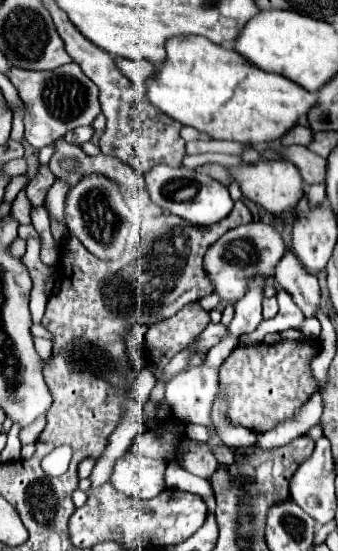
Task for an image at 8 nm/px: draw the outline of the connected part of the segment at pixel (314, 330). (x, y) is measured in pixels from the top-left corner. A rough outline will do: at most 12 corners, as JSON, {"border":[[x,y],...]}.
{"border":[[280,289],[280,311],[250,335],[242,345],[262,343],[264,335],[298,329],[305,337],[319,338],[321,324],[304,317],[292,297]]}

